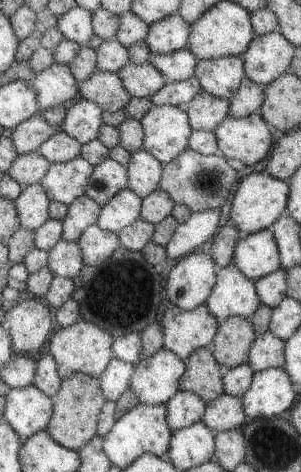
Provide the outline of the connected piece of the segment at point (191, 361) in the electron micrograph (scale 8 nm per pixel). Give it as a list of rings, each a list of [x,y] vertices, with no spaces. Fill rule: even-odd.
[[[202,347],[185,358],[184,372],[177,385],[180,391],[194,393],[209,403],[223,393],[221,380],[227,370],[211,357],[208,348]]]

